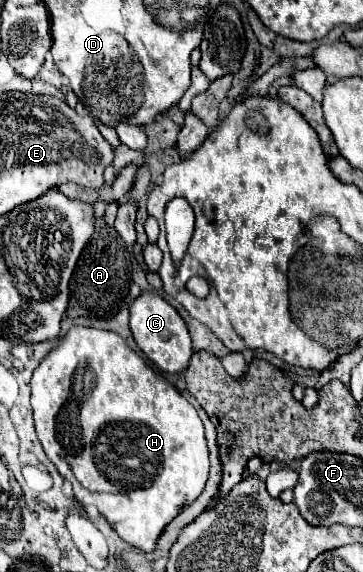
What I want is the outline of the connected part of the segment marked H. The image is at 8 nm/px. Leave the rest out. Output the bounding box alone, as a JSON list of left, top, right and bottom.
[31,327,209,551]

